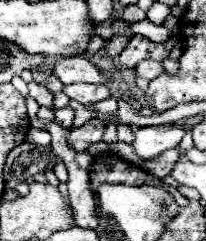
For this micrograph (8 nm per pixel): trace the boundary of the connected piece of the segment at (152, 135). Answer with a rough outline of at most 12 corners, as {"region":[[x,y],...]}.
{"region":[[182,125],[140,127],[134,149],[142,159],[178,147]]}

